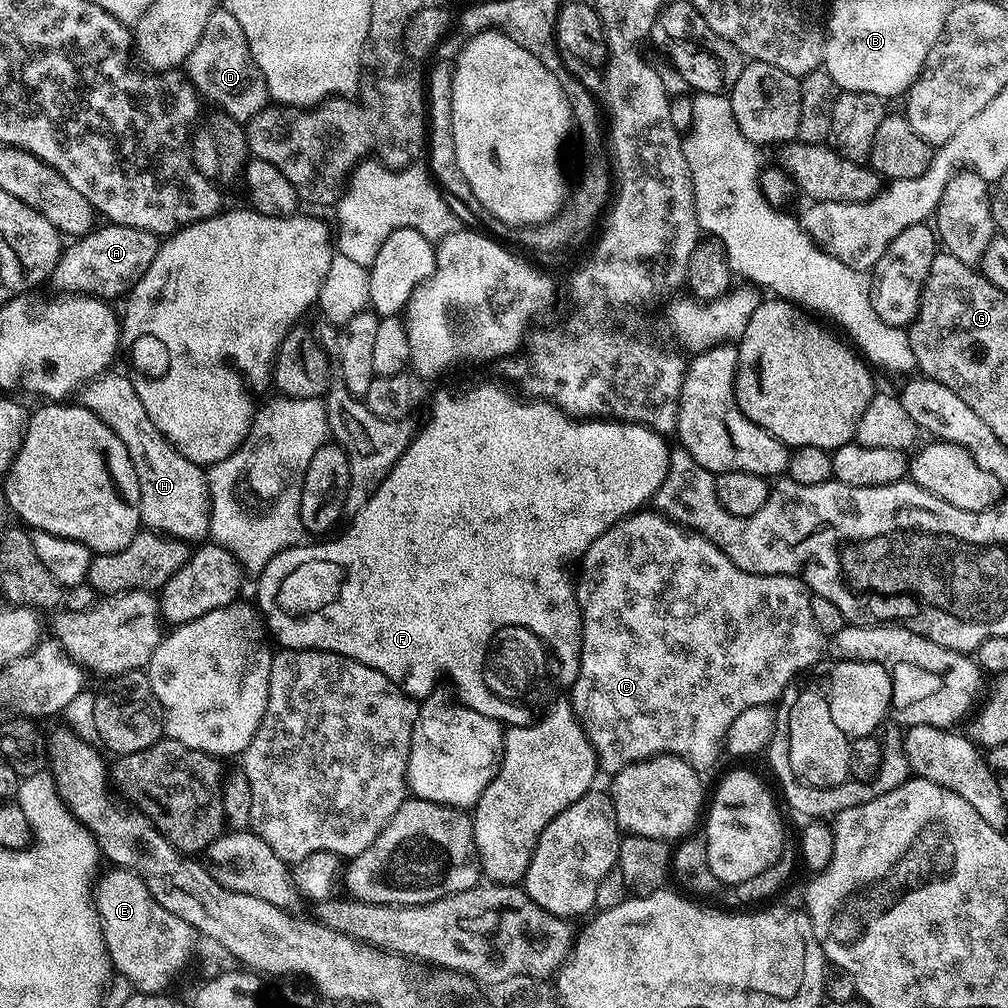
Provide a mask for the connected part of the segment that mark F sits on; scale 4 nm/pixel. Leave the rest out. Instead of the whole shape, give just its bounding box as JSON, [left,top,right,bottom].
[258,384,669,714]

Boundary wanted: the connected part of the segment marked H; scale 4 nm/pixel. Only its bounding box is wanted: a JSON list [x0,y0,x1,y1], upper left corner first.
[78,374,212,541]

